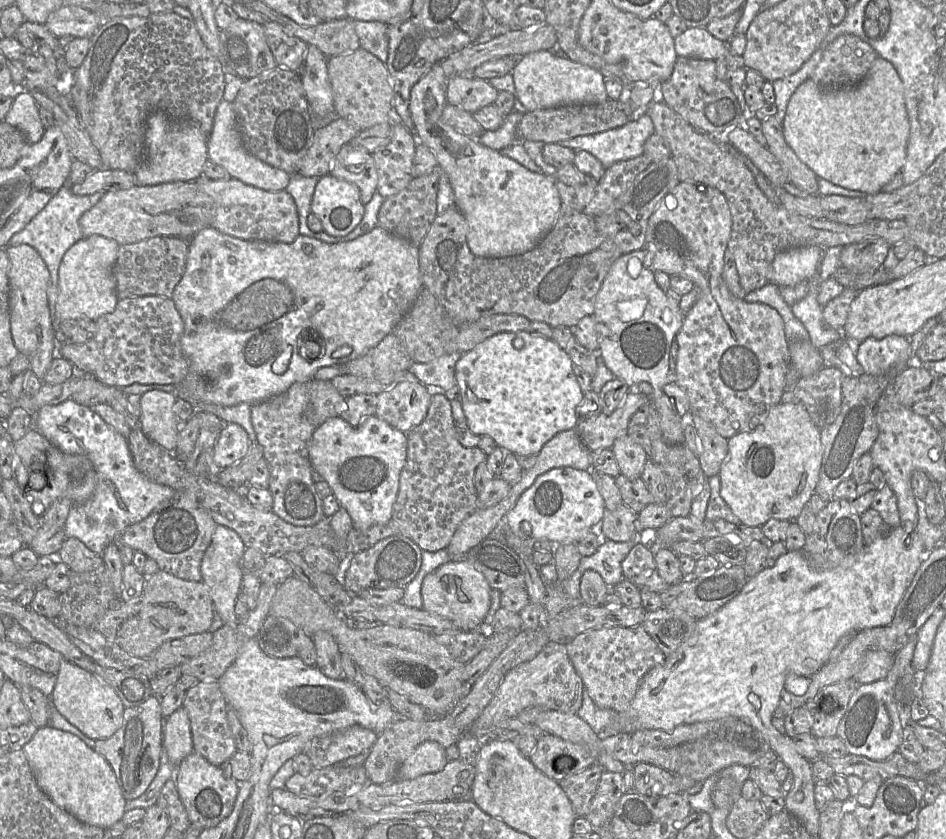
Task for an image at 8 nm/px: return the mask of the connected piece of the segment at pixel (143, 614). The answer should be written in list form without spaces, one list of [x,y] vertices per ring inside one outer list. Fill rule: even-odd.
[[[159,570],[147,577],[142,594],[139,625],[129,636],[114,640],[125,652],[138,658],[149,658],[167,641],[207,632],[214,619],[209,590],[203,582],[192,582]]]

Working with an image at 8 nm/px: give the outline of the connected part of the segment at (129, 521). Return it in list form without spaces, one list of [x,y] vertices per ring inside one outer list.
[[[70,398],[57,405],[45,405],[35,414],[34,427],[61,451],[84,456],[93,464],[96,472],[95,490],[85,503],[72,506],[65,523],[65,537],[79,539],[87,548],[98,555],[103,554],[107,546],[117,540],[127,527],[144,520],[175,495],[175,490],[169,486],[152,482],[137,470],[127,439],[109,426],[99,414],[88,406],[77,404]]]

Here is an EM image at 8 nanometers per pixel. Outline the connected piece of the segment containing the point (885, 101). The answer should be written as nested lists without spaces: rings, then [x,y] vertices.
[[[881,57],[853,87],[822,89],[807,79],[792,94],[783,120],[786,143],[818,178],[866,195],[878,193],[901,172],[909,133],[903,83],[893,64]]]

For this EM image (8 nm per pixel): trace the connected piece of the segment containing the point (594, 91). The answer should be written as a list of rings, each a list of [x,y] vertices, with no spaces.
[[[539,50],[520,57],[511,74],[515,84],[515,95],[528,112],[558,106],[600,104],[608,100],[605,90],[605,78],[599,71],[571,61],[565,55],[555,53],[553,50]]]

